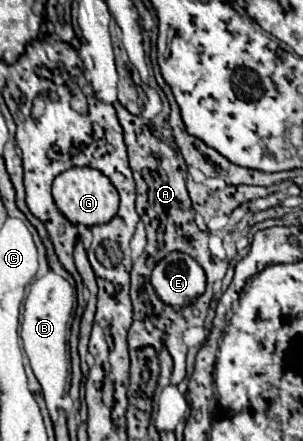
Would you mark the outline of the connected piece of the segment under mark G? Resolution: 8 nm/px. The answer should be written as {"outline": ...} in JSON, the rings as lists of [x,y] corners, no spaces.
{"outline":[[[84,166],[84,168],[70,168],[70,170],[62,172],[60,176],[56,176],[54,184],[52,184],[52,196],[54,196],[54,202],[56,202],[58,210],[70,222],[86,224],[86,226],[108,222],[116,214],[118,204],[120,204],[118,190],[112,186],[110,178],[100,174],[100,170],[92,170],[88,166]]]}

